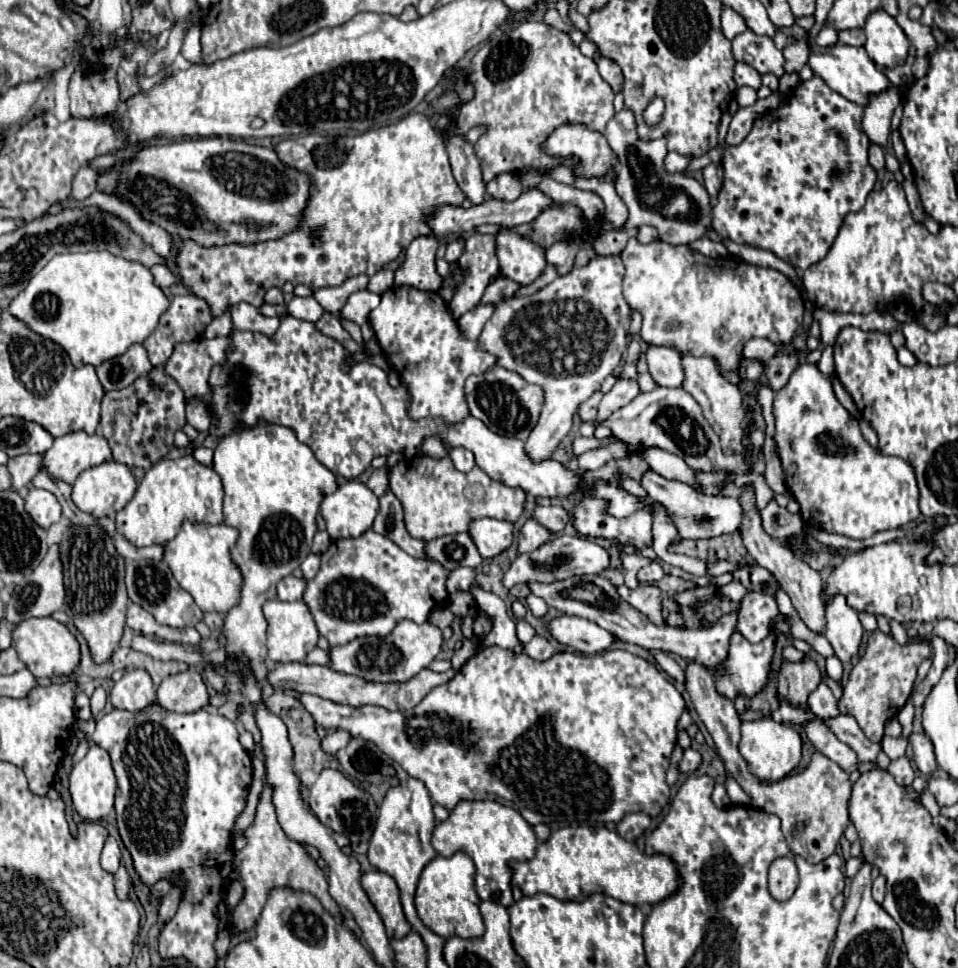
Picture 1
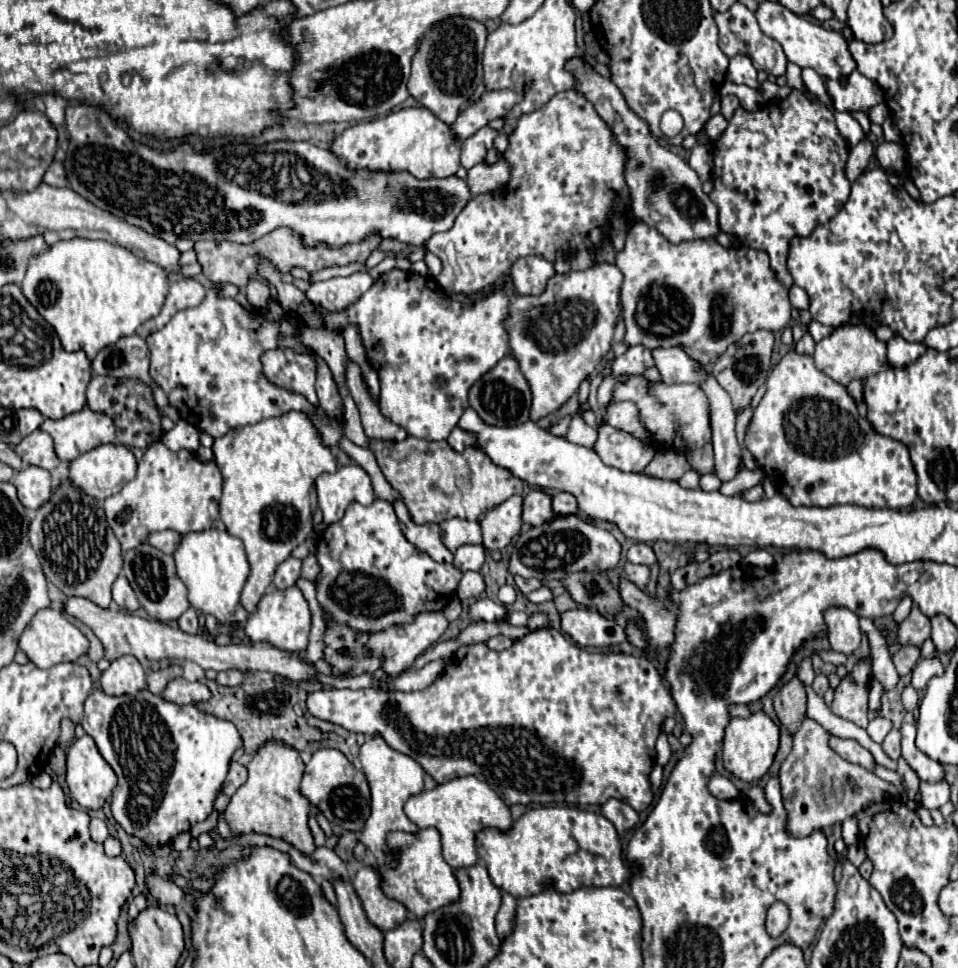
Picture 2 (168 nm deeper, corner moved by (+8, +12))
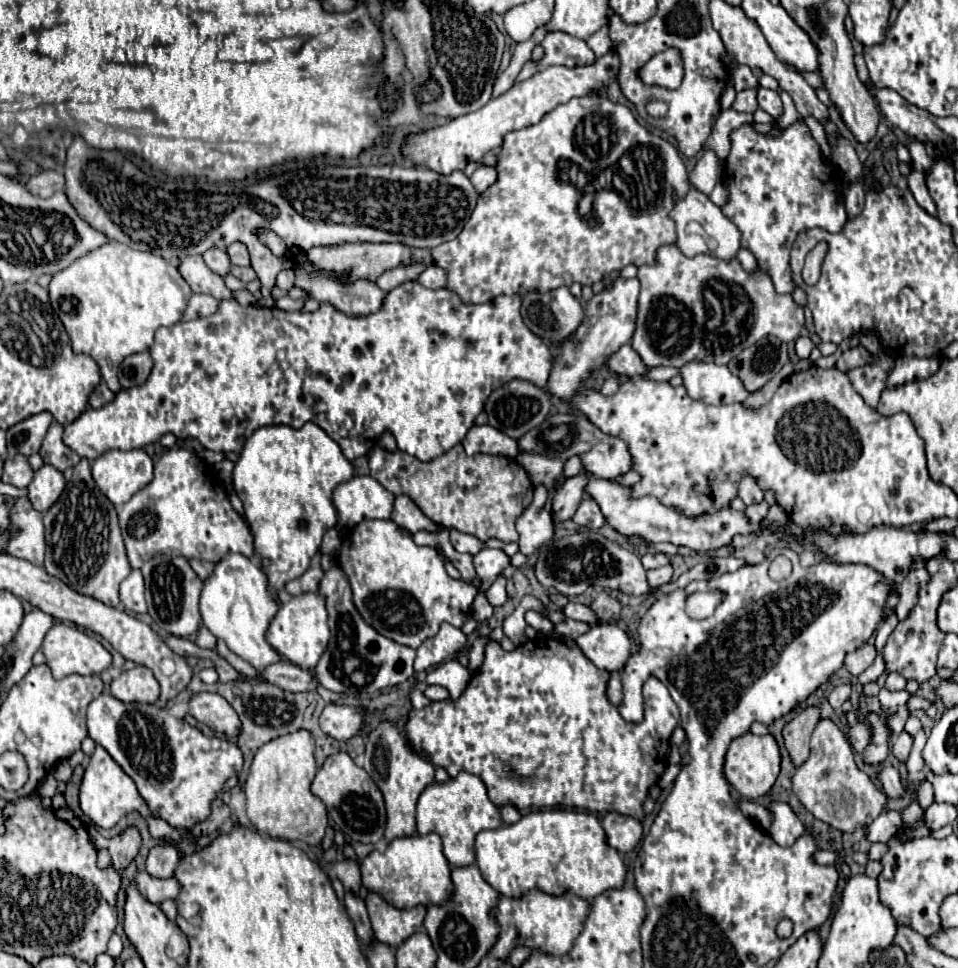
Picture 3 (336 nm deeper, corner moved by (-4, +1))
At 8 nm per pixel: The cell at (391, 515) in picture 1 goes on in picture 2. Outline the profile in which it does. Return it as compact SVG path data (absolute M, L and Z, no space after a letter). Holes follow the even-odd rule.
M394 500L392 506L400 520L402 534L406 536L406 540L410 544L414 544L418 550L426 552L428 556L432 556L438 562L452 562L452 552L440 542L438 524L414 524L402 500Z

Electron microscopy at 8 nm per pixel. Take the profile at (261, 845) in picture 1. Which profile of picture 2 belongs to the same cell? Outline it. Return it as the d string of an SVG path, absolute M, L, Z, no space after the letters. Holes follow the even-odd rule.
M266 742L246 768L248 780L236 790L224 812L226 824L230 826L232 834L244 836L256 832L272 838L282 838L296 850L300 850L304 856L310 856L316 850L316 846L308 828L308 816L322 814L298 790L304 774L304 762L300 754L280 742Z

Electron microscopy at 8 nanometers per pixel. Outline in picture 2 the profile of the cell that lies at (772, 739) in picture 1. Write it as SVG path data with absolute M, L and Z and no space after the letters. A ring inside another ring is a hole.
M754 712L748 718L730 718L730 724L726 726L724 734L724 750L722 750L724 766L744 782L758 780L772 766L772 760L778 752L778 744L780 744L780 728L764 712Z

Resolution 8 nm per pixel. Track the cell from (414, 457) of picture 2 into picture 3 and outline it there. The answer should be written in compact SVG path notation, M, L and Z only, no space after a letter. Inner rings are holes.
M458 443L450 451L430 461L420 461L404 451L388 453L380 445L374 445L368 461L370 475L376 481L380 481L394 495L412 497L422 513L438 525L470 533L480 541L490 537L496 537L504 543L518 541L516 519L532 503L534 485L516 459L482 453L468 457Z

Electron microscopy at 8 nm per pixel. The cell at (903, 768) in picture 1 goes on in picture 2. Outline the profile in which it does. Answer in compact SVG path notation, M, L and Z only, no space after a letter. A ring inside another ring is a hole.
M892 728L892 730L888 732L888 736L884 738L884 742L882 742L884 752L886 752L892 760L898 760L898 758L900 758L900 742L902 742L902 734L900 734L898 728Z

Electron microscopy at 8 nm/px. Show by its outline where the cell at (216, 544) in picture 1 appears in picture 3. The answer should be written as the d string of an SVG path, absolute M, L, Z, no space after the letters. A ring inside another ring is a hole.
M230 553L226 559L216 563L212 577L204 581L200 595L200 615L206 629L258 671L264 671L268 665L280 661L280 653L266 641L266 629L278 607L280 597L270 593L268 577L262 567L254 565L252 559L240 553Z

